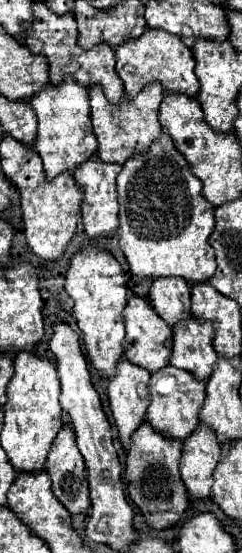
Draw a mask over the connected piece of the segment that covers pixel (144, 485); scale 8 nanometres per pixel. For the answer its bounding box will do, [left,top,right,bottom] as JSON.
[126,423,188,529]

